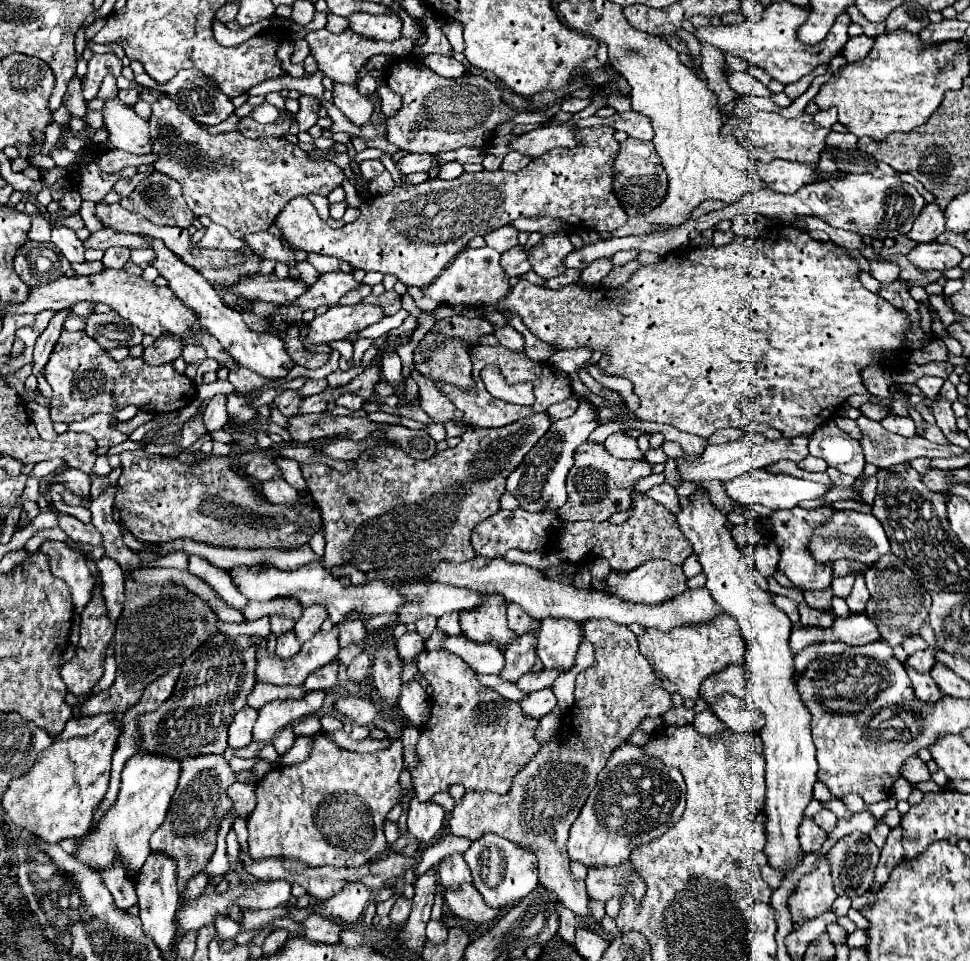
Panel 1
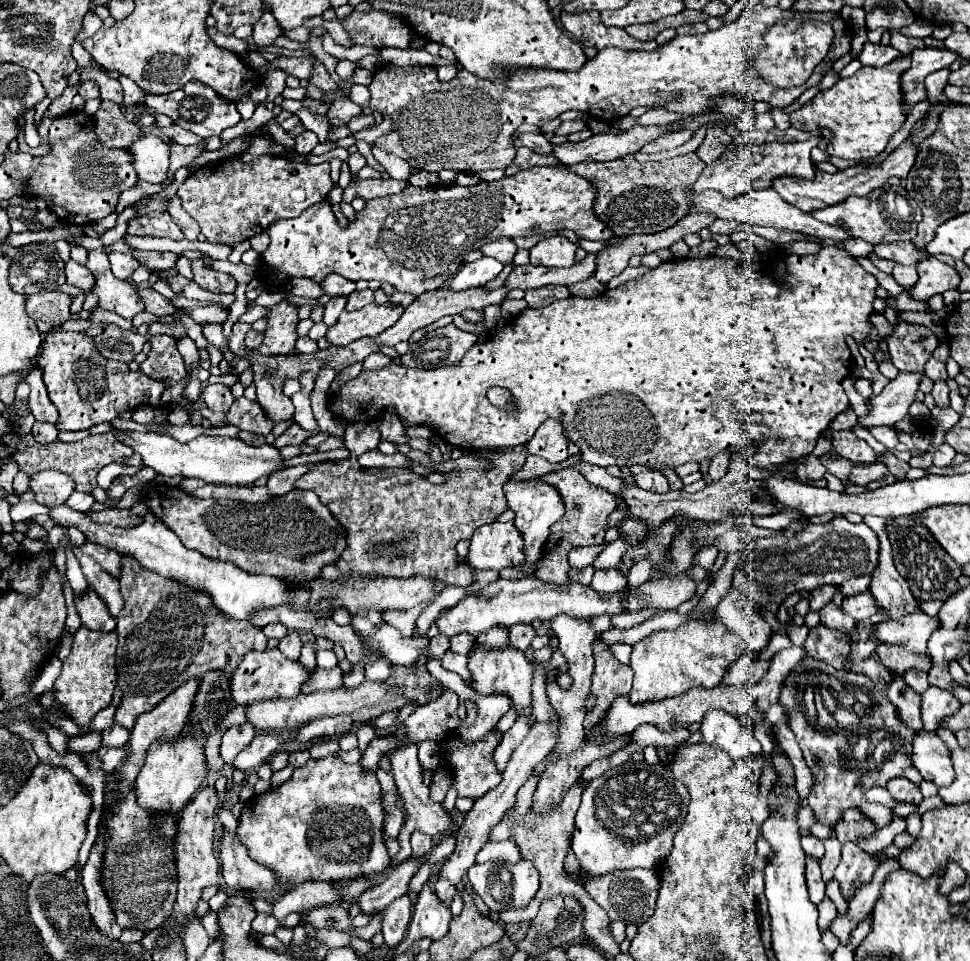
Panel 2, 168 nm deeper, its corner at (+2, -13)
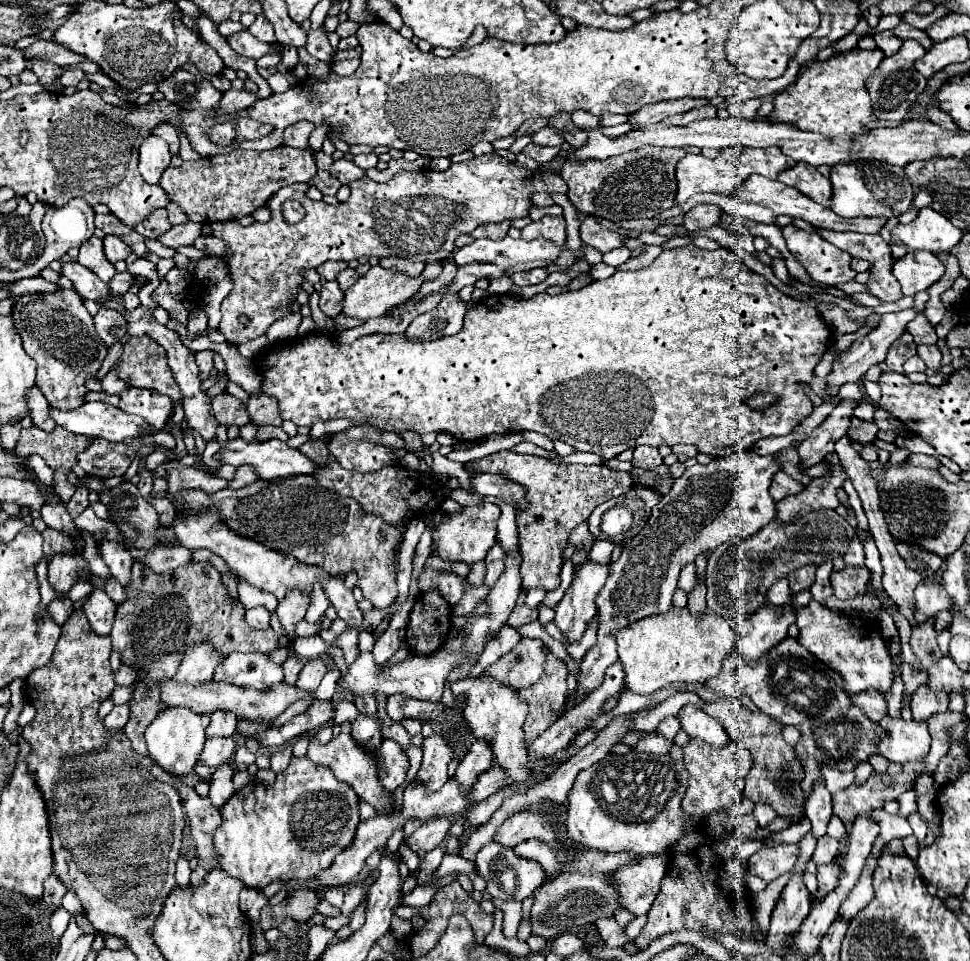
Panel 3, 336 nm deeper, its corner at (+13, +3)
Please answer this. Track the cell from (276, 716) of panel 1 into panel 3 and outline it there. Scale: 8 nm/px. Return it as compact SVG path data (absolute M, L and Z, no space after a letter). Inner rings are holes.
M231 736L229 738L207 738L199 760L203 760L211 768L217 768L217 766L231 760L231 756L235 752L235 746L237 744Z

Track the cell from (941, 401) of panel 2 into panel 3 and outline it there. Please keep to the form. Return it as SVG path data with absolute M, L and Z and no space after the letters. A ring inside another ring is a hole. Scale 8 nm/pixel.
M917 346L919 358L925 362L929 370L939 370L941 366L941 352L937 346Z

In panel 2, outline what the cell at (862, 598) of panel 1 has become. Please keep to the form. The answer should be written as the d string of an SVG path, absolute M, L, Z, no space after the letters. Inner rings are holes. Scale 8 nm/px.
M862 592L862 594L856 594L856 596L844 598L842 610L848 616L852 616L854 620L864 620L864 618L878 612L878 604L876 604L874 596L870 596L870 592Z

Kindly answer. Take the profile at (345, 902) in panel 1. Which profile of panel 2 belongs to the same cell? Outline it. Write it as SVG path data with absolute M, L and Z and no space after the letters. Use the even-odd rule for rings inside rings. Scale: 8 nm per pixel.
M410 858L410 860L402 862L400 866L396 866L384 882L380 882L378 886L366 890L358 898L358 904L362 906L362 912L372 916L372 914L384 910L386 906L390 906L396 898L404 896L408 892L410 880L418 872L418 868L420 868L420 862L416 862L414 858Z

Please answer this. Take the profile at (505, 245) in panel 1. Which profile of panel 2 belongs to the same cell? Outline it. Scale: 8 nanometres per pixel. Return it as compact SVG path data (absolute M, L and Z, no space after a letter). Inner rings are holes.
M500 238L500 240L488 242L488 244L484 244L484 246L480 248L480 252L482 252L484 256L492 256L492 258L500 260L502 264L512 264L512 258L514 258L516 250L518 250L518 248L516 248L514 240L510 240L510 238Z

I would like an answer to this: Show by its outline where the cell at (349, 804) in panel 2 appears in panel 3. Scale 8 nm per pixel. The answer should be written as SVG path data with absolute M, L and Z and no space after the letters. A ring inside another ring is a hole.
M293 756L287 770L279 772L275 784L247 784L237 790L221 808L223 824L215 832L215 848L221 854L221 868L239 878L247 888L261 890L273 880L303 882L355 840L359 826L359 796L337 780L331 768Z

